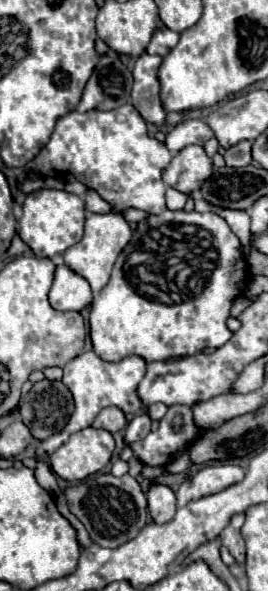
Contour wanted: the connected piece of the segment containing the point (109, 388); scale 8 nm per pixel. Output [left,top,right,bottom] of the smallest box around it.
[35,352,145,458]

